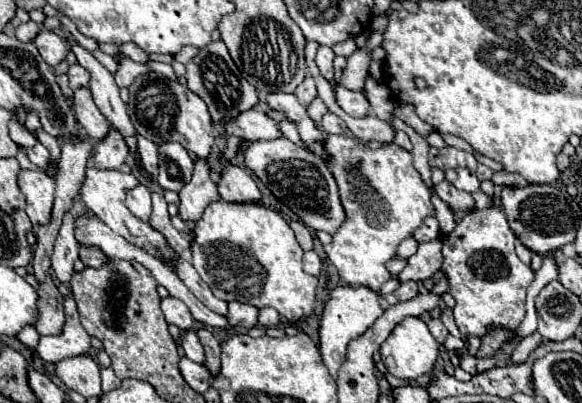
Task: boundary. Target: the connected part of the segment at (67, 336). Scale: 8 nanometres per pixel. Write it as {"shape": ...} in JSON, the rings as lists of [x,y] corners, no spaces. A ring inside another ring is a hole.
{"shape":[[[73,296],[65,298],[65,326],[57,336],[43,336],[37,346],[37,354],[45,362],[59,362],[69,356],[87,354],[89,350],[89,334],[79,322],[77,304]]]}

